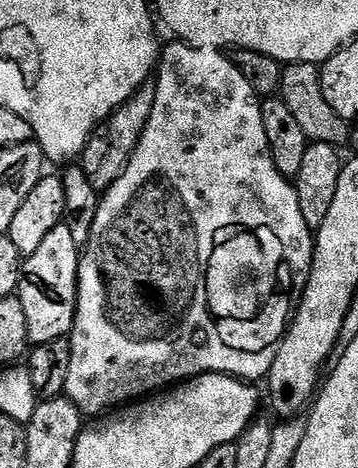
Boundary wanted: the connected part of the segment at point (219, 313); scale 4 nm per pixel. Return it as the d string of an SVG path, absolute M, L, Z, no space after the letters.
M179 39L171 43L173 45L163 46L158 58L158 72L154 77L156 98L154 111L150 111L150 123L146 123L146 131L142 131L142 139L122 175L109 189L103 190L90 239L80 254L76 322L72 324L70 334L72 349L64 393L84 415L107 414L117 407L147 398L190 377L201 377L204 373L224 373L227 377L238 377L249 383L256 383L259 377L260 380L267 378L274 363L276 347L293 316L294 303L299 302L303 295L312 270L314 233L306 219L302 219L295 184L274 167L266 143L266 127L262 123L261 98L257 97L254 87L246 83L242 71L234 67L231 56L219 49L199 49L197 45L187 45Z

